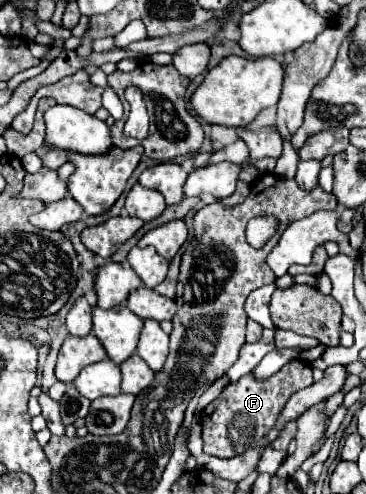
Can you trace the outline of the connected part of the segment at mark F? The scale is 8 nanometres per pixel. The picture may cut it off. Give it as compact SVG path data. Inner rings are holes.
M301 359L290 361L264 381L258 381L252 375L244 375L238 383L230 383L220 393L220 397L214 399L202 413L202 417L206 417L202 419L204 451L214 457L234 457L250 447L256 447L270 433L270 429L276 427L290 395L304 387L310 387L312 383L312 367Z

